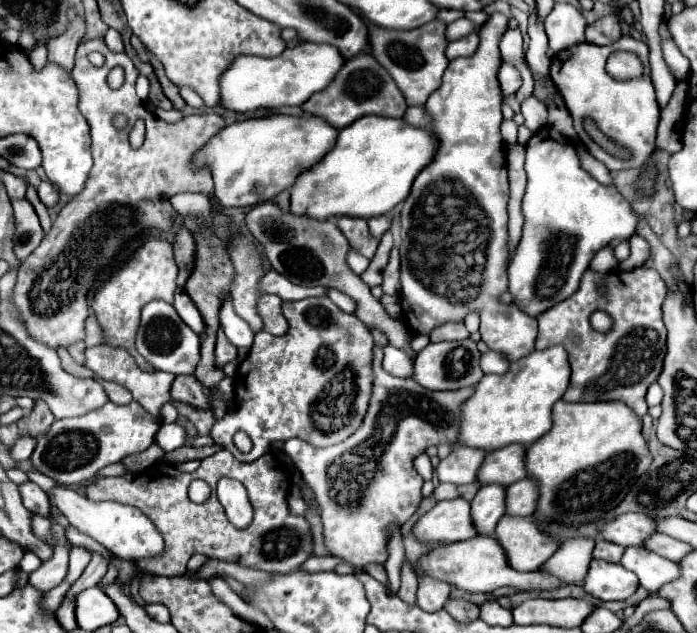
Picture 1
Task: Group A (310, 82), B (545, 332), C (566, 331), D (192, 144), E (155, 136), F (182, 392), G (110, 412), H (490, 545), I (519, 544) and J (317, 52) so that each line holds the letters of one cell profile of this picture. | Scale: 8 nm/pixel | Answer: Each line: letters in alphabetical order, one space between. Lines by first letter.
A J
B C
D E
F
G
H
I

